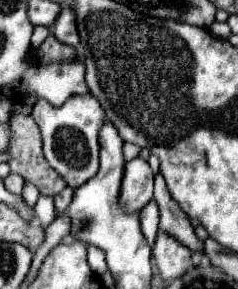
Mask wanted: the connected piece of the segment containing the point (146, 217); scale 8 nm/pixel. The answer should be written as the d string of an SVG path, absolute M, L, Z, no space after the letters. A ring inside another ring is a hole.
M150 200L142 210L140 210L140 224L142 224L142 234L150 244L154 244L156 232L158 232L158 206L154 200Z

